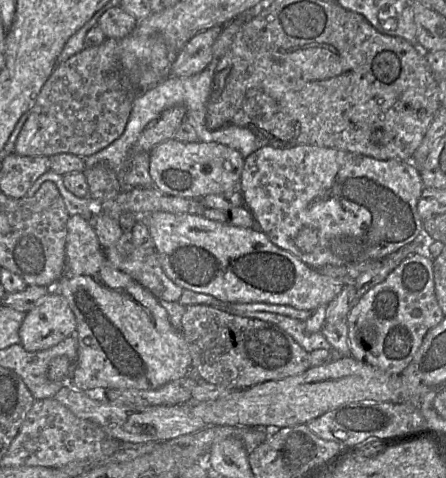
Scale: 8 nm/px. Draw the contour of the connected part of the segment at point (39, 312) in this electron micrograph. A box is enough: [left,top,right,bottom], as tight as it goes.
[19,289,75,352]

